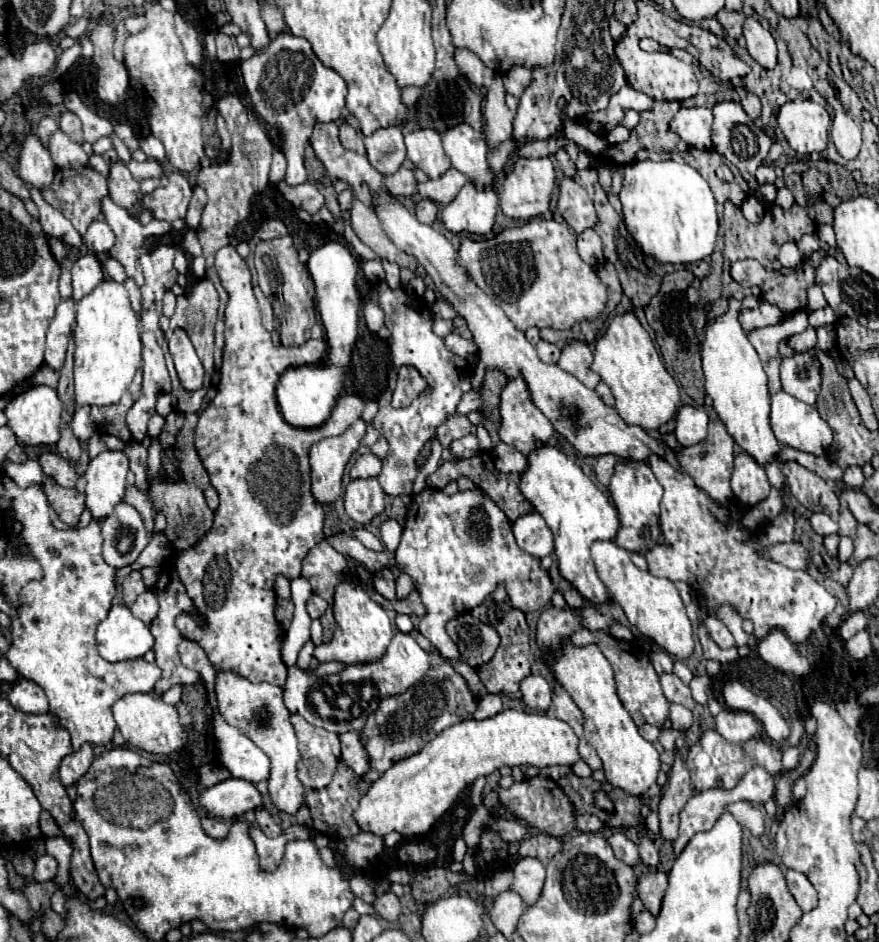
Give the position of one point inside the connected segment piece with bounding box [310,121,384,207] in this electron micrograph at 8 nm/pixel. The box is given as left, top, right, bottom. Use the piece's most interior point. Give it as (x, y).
(364, 180)

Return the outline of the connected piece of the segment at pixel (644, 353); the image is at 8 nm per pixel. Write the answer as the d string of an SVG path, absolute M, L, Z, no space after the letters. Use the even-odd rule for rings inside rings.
M622 313L610 321L606 333L596 341L594 361L590 367L610 387L616 399L616 411L628 425L658 429L674 417L680 403L678 385L664 369L650 333L640 325L634 313Z

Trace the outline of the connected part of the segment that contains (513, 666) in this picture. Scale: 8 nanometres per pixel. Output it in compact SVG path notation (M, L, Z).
M500 585L492 595L486 597L486 601L482 605L478 605L472 611L472 617L480 619L482 623L488 623L500 635L500 647L496 649L494 657L488 663L484 663L484 665L478 667L478 675L480 675L482 683L486 685L486 689L490 693L504 695L504 697L510 697L510 699L520 699L518 685L520 685L520 681L524 677L530 675L530 661L528 661L528 623L524 619L524 613L516 611L510 605L506 589Z

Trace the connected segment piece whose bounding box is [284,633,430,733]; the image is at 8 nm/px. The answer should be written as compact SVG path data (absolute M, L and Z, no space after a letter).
M394 633L386 655L374 663L346 667L344 671L326 677L314 677L296 665L290 667L284 691L284 705L288 707L290 713L298 713L308 723L324 727L328 731L334 733L360 731L366 723L366 717L372 711L376 711L382 699L404 693L408 687L412 687L428 673L428 667L430 655L416 643L416 639L412 635Z

